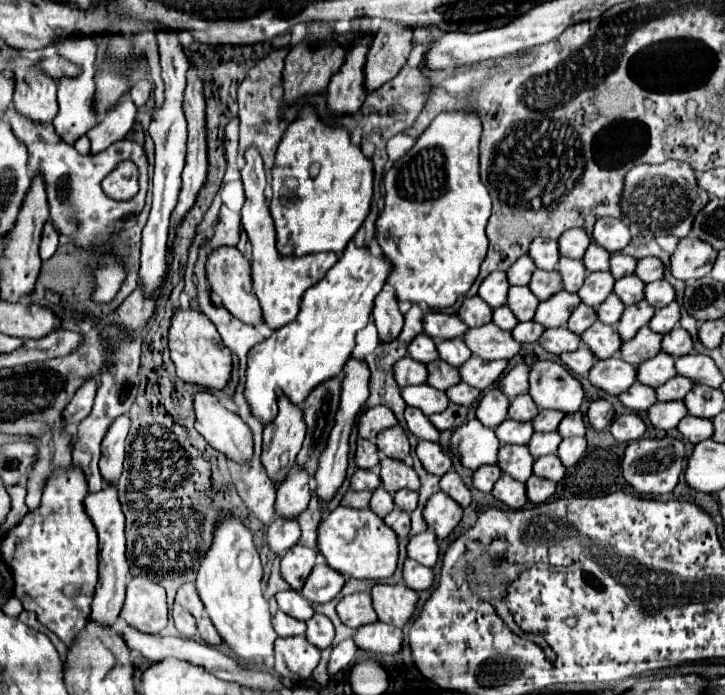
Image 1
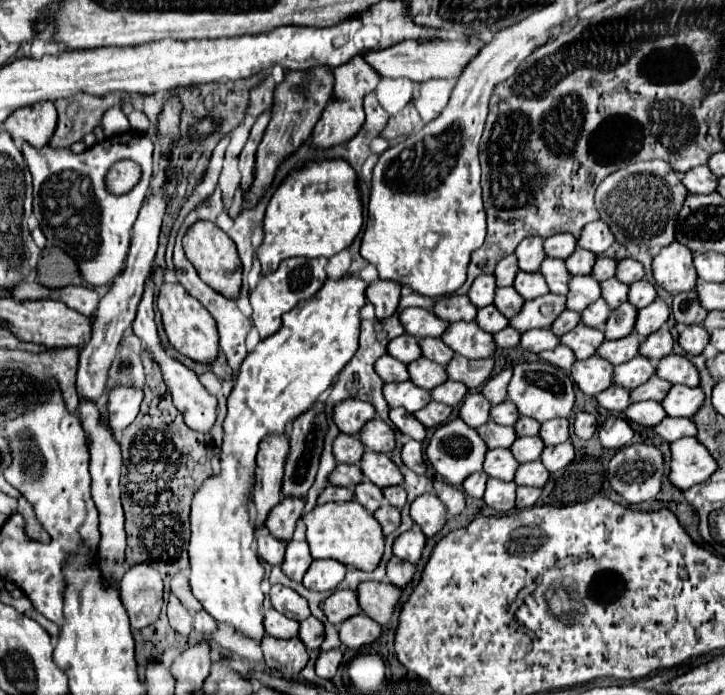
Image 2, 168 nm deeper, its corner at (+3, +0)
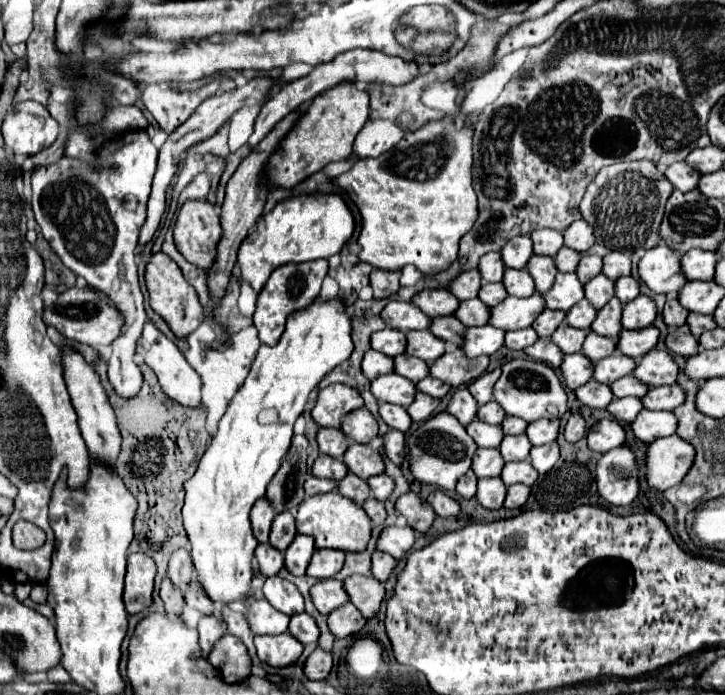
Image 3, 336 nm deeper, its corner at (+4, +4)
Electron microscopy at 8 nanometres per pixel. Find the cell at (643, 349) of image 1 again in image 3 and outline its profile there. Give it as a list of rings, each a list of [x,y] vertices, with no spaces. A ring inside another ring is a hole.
[[[590,331],[586,335],[586,341],[584,341],[584,347],[582,347],[582,353],[594,363],[594,361],[600,361],[602,357],[608,357],[610,353],[614,353],[614,339],[608,339],[608,337],[602,337],[594,331]]]

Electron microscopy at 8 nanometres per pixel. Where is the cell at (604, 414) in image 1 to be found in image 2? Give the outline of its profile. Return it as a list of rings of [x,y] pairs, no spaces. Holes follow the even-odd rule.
[[[581,411],[581,413],[577,413],[573,427],[575,427],[577,437],[591,439],[595,435],[595,431],[597,431],[597,419],[595,419],[595,415]]]

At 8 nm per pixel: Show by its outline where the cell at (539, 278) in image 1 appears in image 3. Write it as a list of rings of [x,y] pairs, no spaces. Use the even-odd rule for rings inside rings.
[[[506,269],[502,285],[504,285],[508,295],[514,295],[514,293],[534,293],[536,291],[534,289],[534,281],[532,281],[530,273],[526,273],[526,269]]]

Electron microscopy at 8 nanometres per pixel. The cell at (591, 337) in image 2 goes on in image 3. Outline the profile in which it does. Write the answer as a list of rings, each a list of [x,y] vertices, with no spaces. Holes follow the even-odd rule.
[[[566,323],[558,325],[558,329],[552,333],[552,343],[560,347],[562,353],[578,353],[582,351],[582,341],[586,339],[586,329],[574,329]]]

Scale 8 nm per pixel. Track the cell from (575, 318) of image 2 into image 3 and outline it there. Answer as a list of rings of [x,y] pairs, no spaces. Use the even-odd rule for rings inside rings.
[[[544,309],[536,321],[534,321],[534,331],[538,333],[538,337],[550,337],[554,333],[554,329],[564,321],[566,313],[564,311],[552,311],[552,309]]]

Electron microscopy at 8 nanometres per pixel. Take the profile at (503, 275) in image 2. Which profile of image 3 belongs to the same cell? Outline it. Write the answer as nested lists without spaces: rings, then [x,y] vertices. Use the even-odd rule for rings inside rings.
[[[486,253],[484,257],[480,257],[478,261],[478,271],[484,283],[496,283],[502,281],[502,273],[504,273],[504,261],[500,257],[500,253]]]

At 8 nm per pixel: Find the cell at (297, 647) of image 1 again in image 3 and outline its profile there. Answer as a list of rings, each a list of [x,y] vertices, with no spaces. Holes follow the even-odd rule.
[[[290,633],[256,635],[254,645],[258,649],[260,661],[272,667],[288,667],[296,663],[304,649],[300,641],[294,641],[294,637],[290,637]]]

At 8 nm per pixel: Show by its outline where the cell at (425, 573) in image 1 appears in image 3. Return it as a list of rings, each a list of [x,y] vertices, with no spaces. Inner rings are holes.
[[[374,551],[374,553],[372,553],[372,575],[374,575],[378,581],[384,583],[384,581],[390,577],[394,565],[396,565],[396,561],[394,561],[390,555],[386,555],[386,553],[382,553],[382,551]]]

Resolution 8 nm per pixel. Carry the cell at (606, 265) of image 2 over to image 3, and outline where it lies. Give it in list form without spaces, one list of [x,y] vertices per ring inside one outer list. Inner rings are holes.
[[[582,255],[580,263],[578,263],[578,269],[576,269],[576,275],[578,275],[578,281],[584,285],[592,277],[596,277],[600,271],[602,271],[602,259],[600,257],[596,257],[596,255]]]

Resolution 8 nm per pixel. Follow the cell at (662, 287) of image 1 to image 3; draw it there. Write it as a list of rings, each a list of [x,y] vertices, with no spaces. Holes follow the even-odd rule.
[[[620,277],[614,283],[614,295],[622,301],[622,303],[630,303],[640,295],[640,285],[634,277]]]

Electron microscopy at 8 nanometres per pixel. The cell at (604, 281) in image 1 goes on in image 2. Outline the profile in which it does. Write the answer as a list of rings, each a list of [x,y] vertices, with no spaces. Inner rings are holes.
[[[593,275],[571,277],[567,293],[567,309],[583,311],[587,305],[595,303],[601,297],[601,285]]]

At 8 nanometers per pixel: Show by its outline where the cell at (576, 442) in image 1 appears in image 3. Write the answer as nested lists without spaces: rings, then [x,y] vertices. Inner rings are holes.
[[[550,443],[550,445],[540,445],[540,447],[532,447],[530,451],[530,463],[538,473],[548,473],[556,461],[558,461],[560,453],[558,453],[558,443]]]

